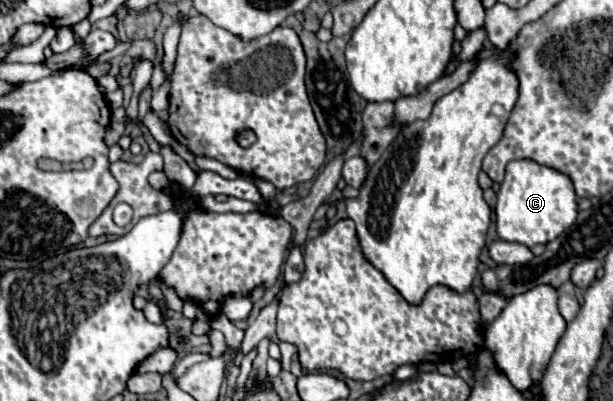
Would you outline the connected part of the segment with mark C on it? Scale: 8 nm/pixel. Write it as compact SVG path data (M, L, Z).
M514 160L506 168L506 178L500 184L496 204L496 230L506 242L526 244L548 244L560 236L578 216L578 198L572 180L554 168L546 168L534 160Z

